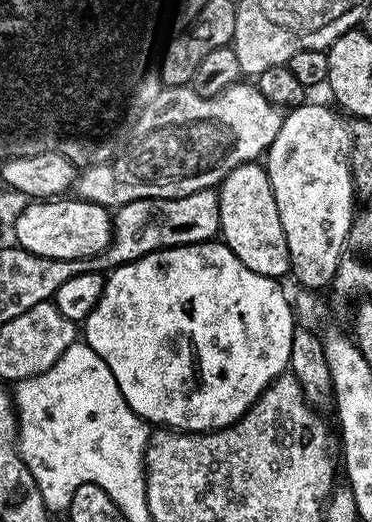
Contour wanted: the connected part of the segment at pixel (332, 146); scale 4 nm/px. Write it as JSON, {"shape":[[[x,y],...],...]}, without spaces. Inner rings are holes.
{"shape":[[[307,102],[299,108],[289,109],[276,138],[264,153],[264,167],[270,179],[272,194],[276,194],[276,210],[280,210],[284,238],[288,238],[290,272],[306,290],[329,289],[333,285],[336,266],[340,266],[340,254],[344,250],[350,224],[356,215],[356,193],[350,173],[352,132],[348,124],[345,124],[347,121],[333,107],[330,108]]]}

